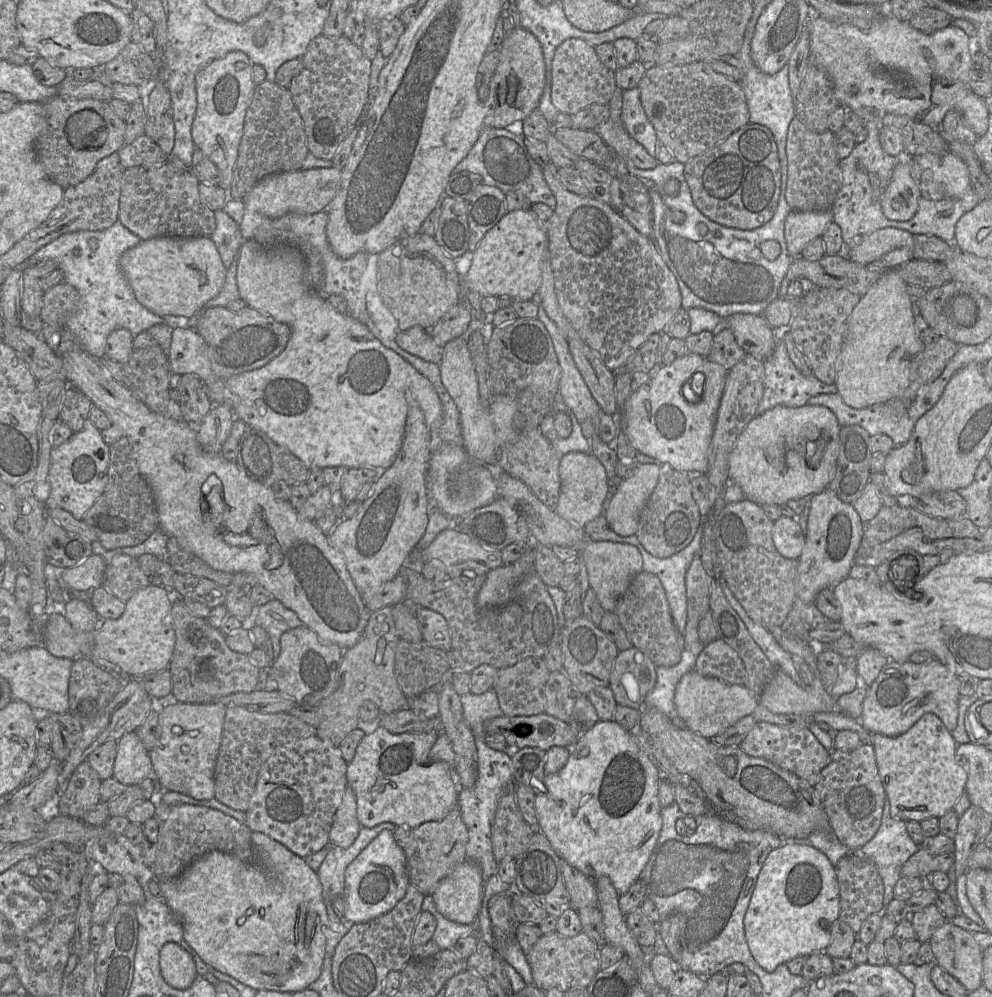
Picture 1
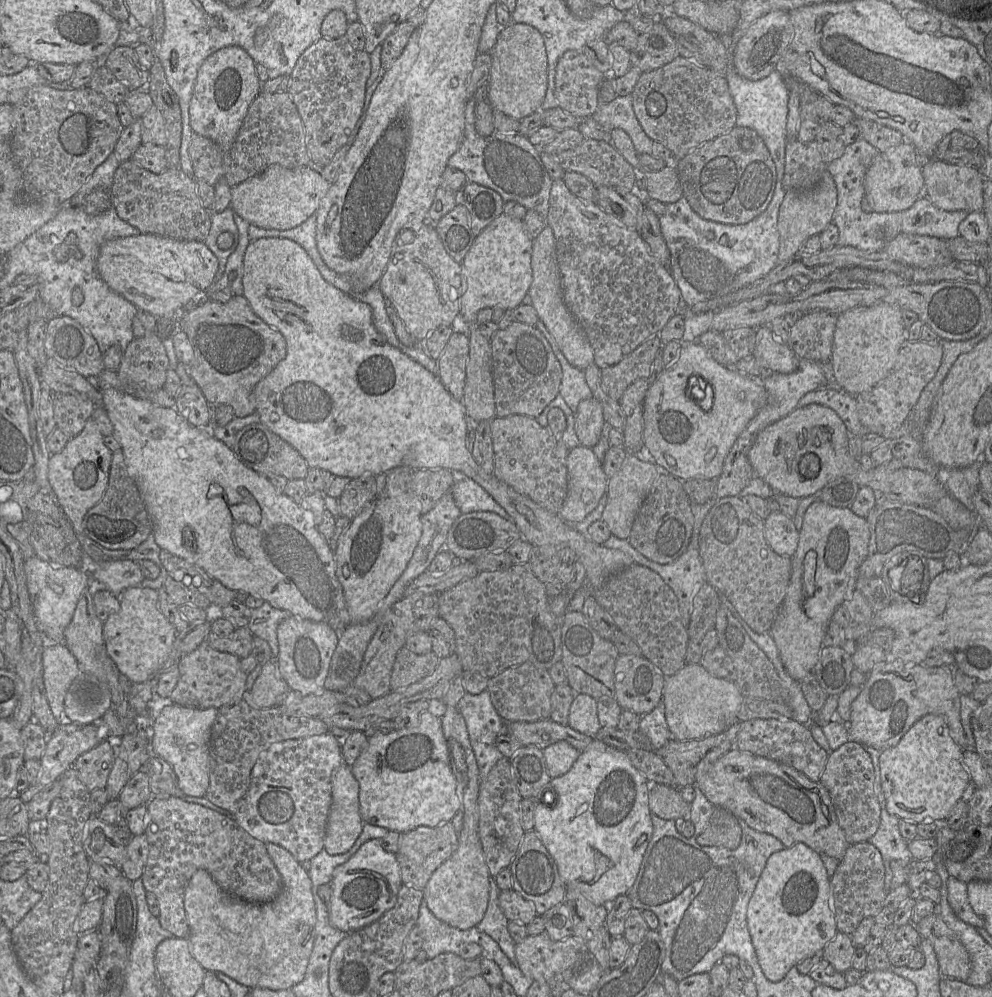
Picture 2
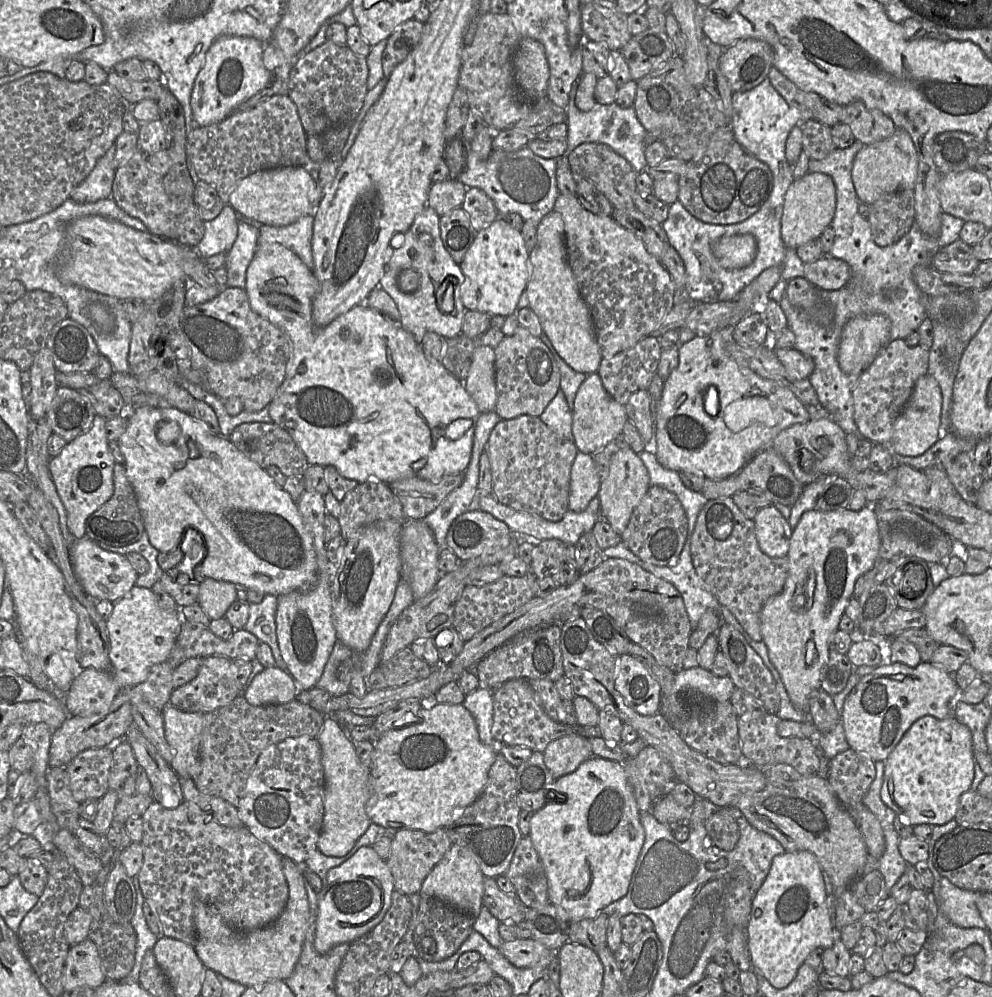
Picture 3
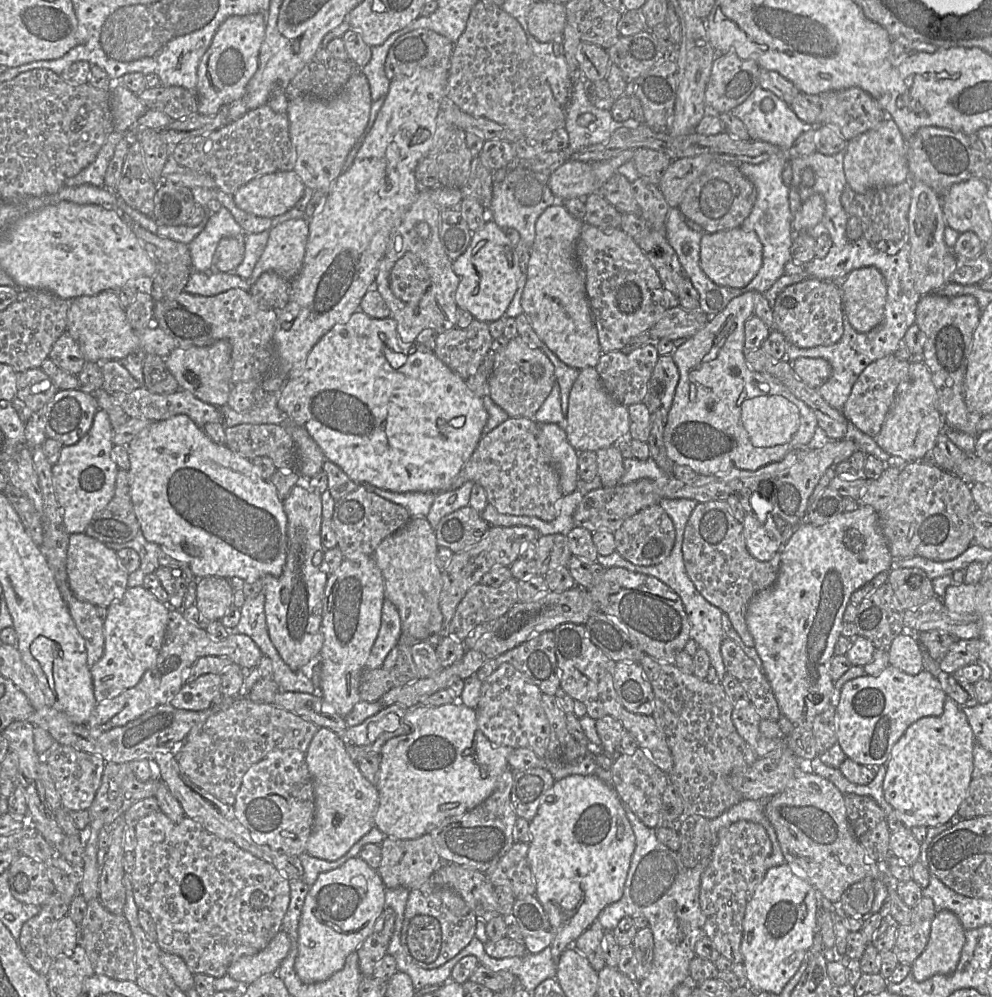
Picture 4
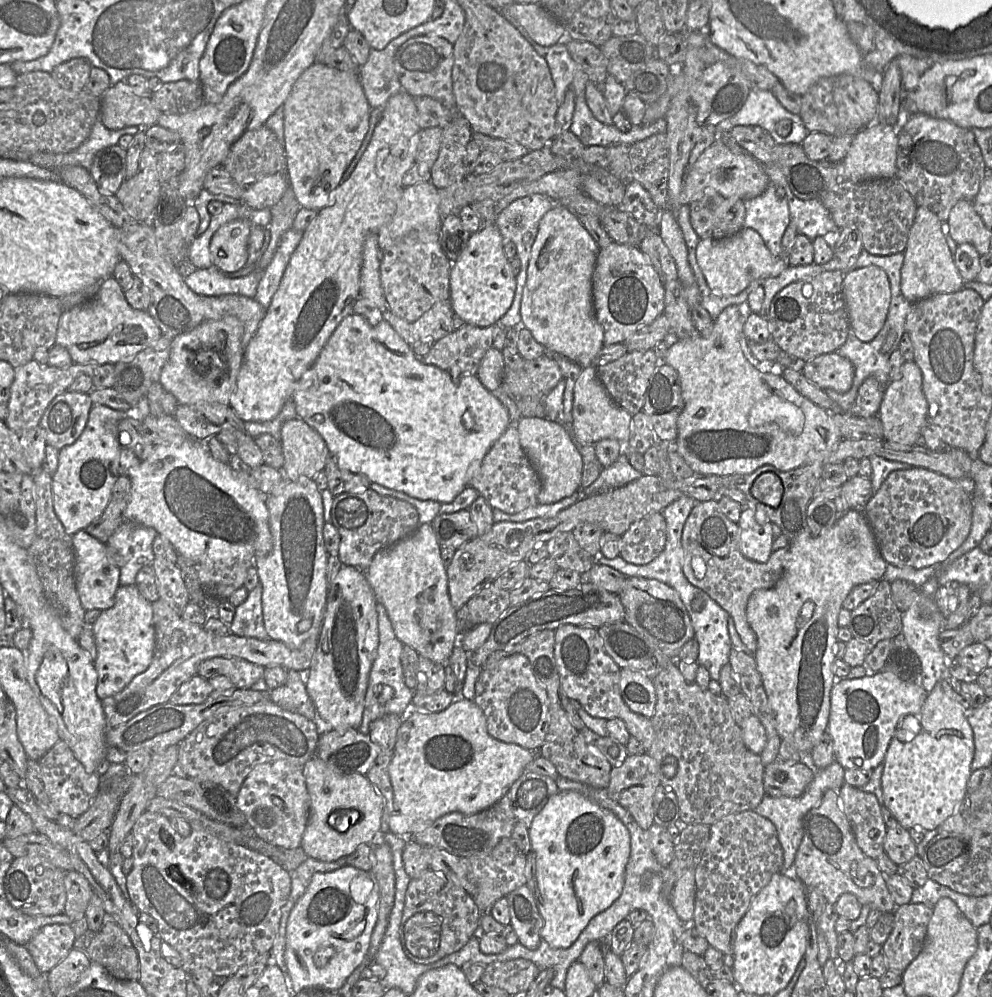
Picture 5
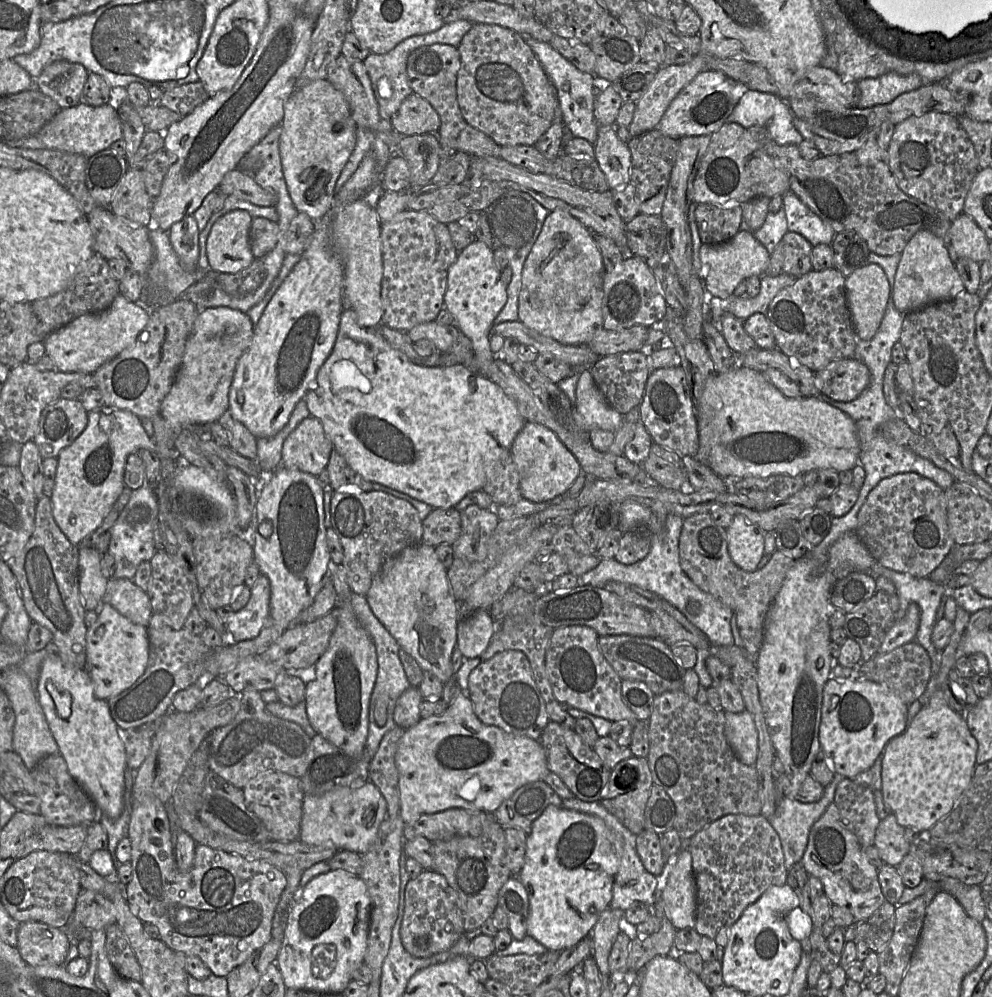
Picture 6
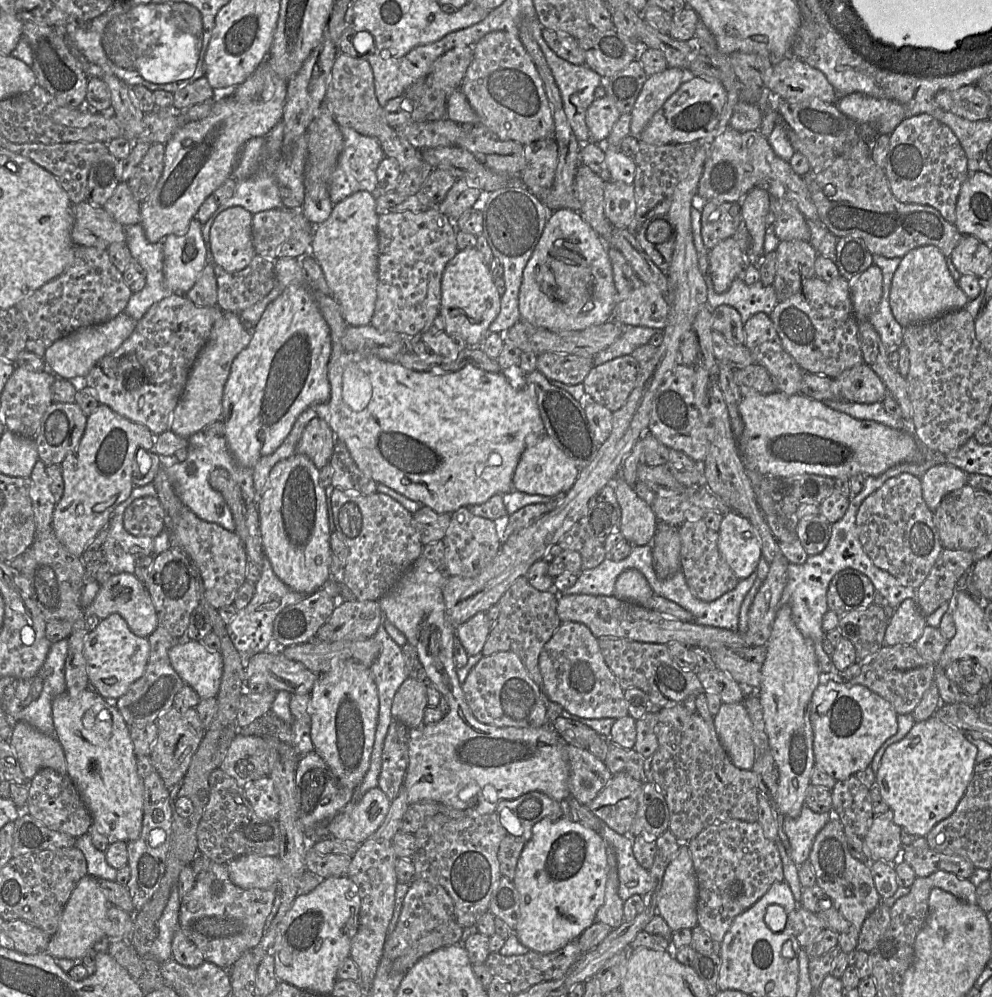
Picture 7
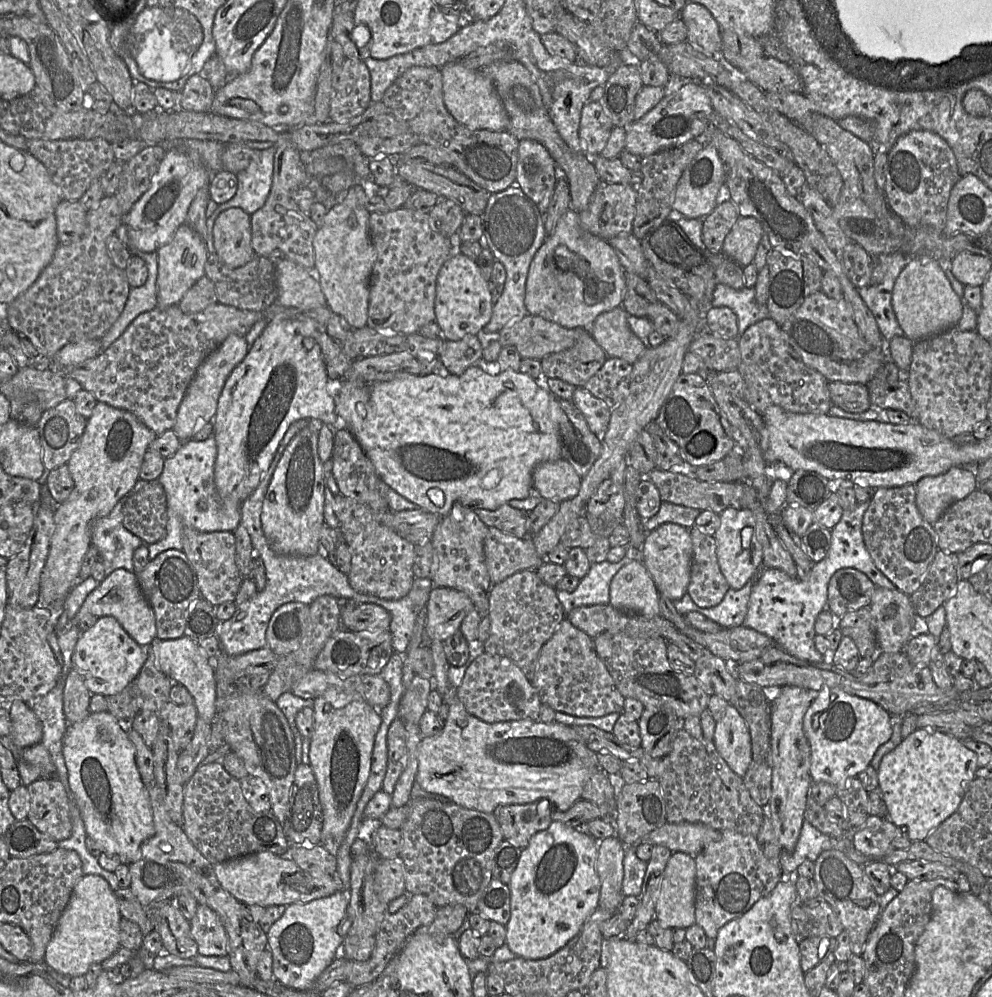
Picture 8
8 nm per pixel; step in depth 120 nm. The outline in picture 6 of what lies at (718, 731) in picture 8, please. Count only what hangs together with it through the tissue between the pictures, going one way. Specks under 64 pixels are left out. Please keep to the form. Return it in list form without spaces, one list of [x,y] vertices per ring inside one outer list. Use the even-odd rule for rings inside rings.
[[[747,710],[739,713],[725,711],[724,733],[739,761],[745,765],[754,766],[758,755],[758,731],[752,715]]]

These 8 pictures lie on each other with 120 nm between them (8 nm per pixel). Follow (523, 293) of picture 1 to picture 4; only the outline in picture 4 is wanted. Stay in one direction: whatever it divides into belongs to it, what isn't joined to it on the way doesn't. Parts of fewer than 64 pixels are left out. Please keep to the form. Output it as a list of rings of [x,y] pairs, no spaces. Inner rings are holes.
[[[492,219],[473,232],[466,251],[452,264],[460,278],[455,300],[460,309],[468,311],[475,320],[491,323],[502,319],[512,302],[521,277],[519,257],[504,230]]]

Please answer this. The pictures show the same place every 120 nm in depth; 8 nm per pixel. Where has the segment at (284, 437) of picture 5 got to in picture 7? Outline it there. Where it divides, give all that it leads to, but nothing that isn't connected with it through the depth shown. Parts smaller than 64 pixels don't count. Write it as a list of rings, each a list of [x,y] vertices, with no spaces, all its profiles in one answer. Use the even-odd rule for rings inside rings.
[[[316,417],[305,427],[295,453],[306,455],[320,470],[327,463],[333,453],[335,435],[327,422]]]

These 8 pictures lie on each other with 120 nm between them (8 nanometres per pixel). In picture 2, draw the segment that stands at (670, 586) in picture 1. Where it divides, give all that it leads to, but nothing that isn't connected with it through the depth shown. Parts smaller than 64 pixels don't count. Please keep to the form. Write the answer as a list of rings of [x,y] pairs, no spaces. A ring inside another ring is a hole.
[[[714,496],[709,501],[697,504],[694,502],[691,502],[691,510],[694,516],[694,524],[693,524],[693,530],[692,535],[690,538],[690,542],[684,551],[684,553],[679,556],[675,561],[668,563],[668,564],[659,564],[654,561],[649,560],[645,556],[643,556],[641,553],[639,553],[628,541],[628,539],[619,539],[618,537],[611,535],[608,540],[606,540],[602,545],[604,545],[607,548],[610,549],[617,549],[621,550],[627,555],[629,555],[634,563],[639,564],[641,566],[645,566],[653,571],[655,571],[658,575],[661,576],[661,578],[664,580],[664,582],[673,590],[675,593],[679,609],[682,617],[683,624],[687,627],[690,621],[691,612],[693,608],[693,599],[695,595],[698,593],[702,585],[707,582],[707,577],[705,573],[705,569],[699,554],[699,534],[700,534],[700,528],[702,525],[702,522],[704,518],[706,517],[707,513],[710,511],[710,509],[714,506],[714,504],[717,502],[718,498]]]

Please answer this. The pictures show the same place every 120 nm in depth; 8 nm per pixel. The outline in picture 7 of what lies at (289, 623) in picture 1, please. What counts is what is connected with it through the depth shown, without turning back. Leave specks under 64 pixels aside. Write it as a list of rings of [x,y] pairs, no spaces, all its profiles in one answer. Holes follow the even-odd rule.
[[[263,554],[263,568],[259,580],[255,583],[255,592],[251,601],[244,609],[237,610],[235,617],[227,624],[229,637],[239,654],[243,657],[249,657],[266,651],[272,644],[273,623],[277,615],[284,608],[301,601],[304,597],[305,595],[292,590],[278,578],[278,576],[273,571],[271,562]]]

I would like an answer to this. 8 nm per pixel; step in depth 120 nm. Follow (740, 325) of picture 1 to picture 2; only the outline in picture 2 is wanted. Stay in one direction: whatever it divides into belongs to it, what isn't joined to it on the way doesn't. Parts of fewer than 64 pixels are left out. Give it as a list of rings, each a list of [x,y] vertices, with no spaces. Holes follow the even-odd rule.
[[[769,326],[756,328],[756,342],[752,355],[770,372],[789,374],[797,370],[799,357],[780,342]]]

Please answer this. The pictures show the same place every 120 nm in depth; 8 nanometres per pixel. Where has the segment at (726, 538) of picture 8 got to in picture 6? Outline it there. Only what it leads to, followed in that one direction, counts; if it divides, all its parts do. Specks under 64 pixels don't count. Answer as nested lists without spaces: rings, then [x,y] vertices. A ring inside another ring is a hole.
[[[742,514],[733,517],[731,525],[726,529],[728,551],[732,561],[742,570],[753,572],[764,555],[765,531],[750,523]]]

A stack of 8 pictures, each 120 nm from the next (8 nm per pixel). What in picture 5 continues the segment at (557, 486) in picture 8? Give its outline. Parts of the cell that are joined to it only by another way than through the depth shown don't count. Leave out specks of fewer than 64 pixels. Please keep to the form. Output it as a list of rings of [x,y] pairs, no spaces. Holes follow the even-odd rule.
[[[521,417],[516,423],[520,444],[541,480],[539,504],[551,504],[571,496],[580,489],[583,460],[571,430],[547,418]]]

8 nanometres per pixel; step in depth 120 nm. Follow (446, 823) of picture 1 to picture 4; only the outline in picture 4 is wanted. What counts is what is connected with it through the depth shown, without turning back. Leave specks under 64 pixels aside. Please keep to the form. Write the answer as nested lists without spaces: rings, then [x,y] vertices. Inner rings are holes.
[[[430,834],[414,839],[386,837],[381,843],[382,860],[378,872],[386,888],[414,889],[428,881],[442,864]]]

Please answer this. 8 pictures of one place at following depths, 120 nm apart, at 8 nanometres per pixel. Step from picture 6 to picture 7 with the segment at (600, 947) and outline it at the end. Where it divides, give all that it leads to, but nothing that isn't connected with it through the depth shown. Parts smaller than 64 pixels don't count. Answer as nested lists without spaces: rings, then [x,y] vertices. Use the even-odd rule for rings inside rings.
[[[607,846],[607,864],[605,900],[596,913],[595,921],[604,923],[613,930],[617,929],[624,921],[624,902],[618,894],[619,879],[616,854],[609,846]]]

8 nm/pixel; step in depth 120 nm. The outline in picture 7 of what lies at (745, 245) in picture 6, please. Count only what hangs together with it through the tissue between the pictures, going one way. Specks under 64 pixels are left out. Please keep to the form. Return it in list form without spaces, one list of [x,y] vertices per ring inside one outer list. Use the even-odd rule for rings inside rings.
[[[730,237],[708,251],[708,273],[716,293],[726,292],[735,278],[747,265],[747,254],[742,252],[738,242]]]

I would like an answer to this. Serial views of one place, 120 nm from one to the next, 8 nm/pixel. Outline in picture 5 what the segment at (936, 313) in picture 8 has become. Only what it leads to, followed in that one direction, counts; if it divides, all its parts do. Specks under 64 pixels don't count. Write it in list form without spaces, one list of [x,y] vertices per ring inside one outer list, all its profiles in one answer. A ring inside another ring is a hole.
[[[919,206],[910,229],[901,269],[901,292],[915,304],[936,294],[955,293],[964,288],[964,280],[957,269],[947,245],[942,222],[929,209]]]

